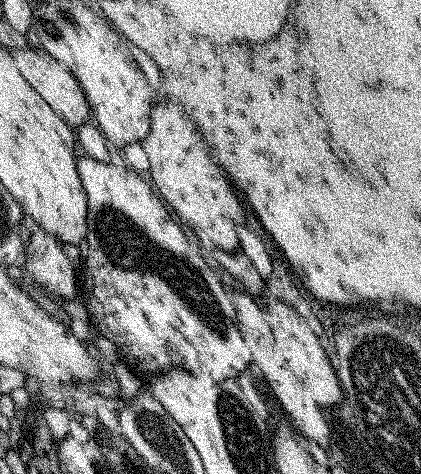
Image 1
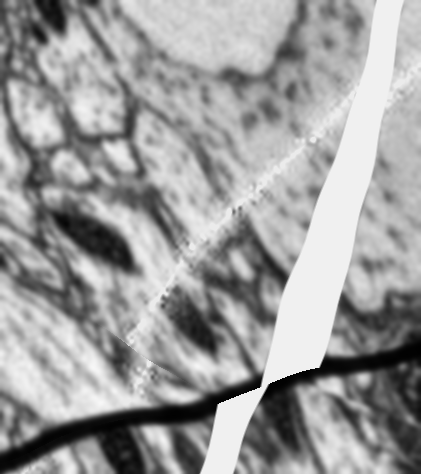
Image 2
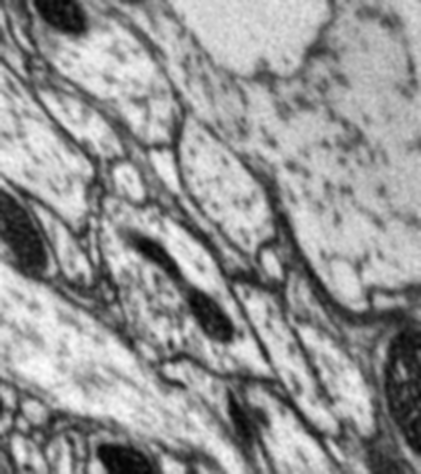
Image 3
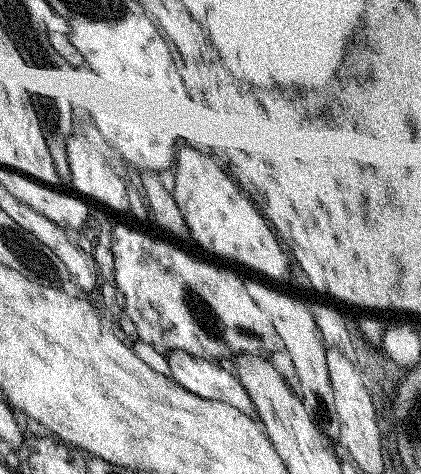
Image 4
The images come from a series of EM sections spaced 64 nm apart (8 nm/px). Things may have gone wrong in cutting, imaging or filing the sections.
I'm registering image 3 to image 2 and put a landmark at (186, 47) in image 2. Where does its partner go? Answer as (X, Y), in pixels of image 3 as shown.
(221, 44)

